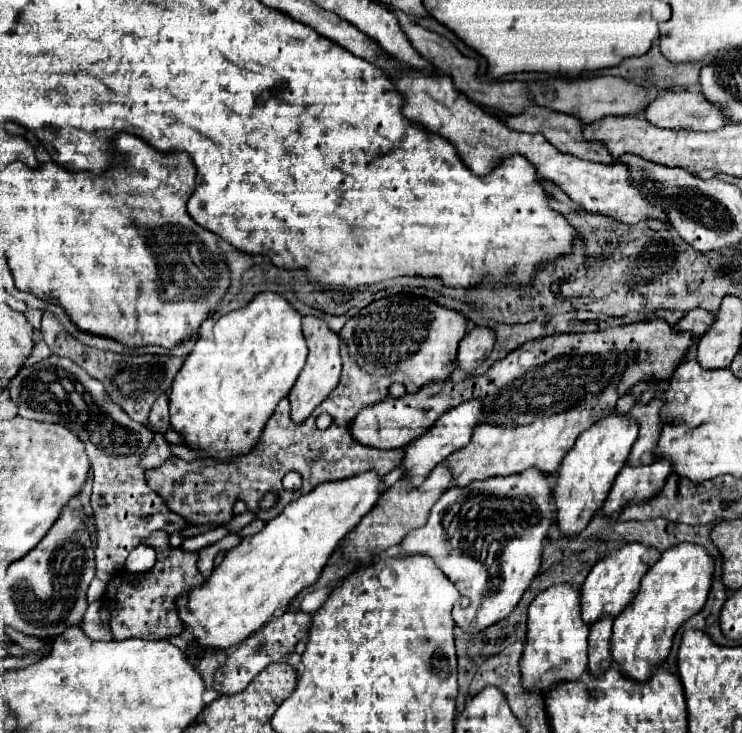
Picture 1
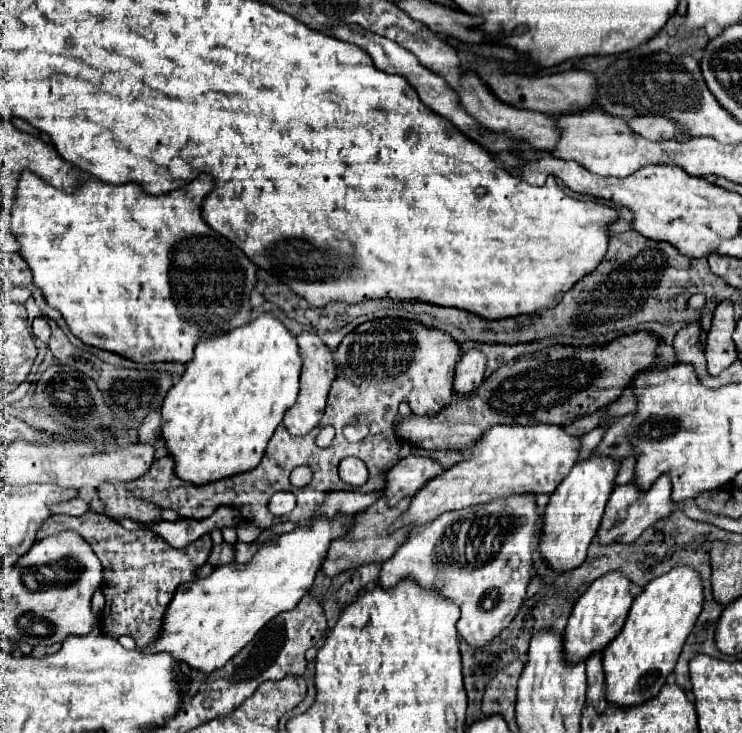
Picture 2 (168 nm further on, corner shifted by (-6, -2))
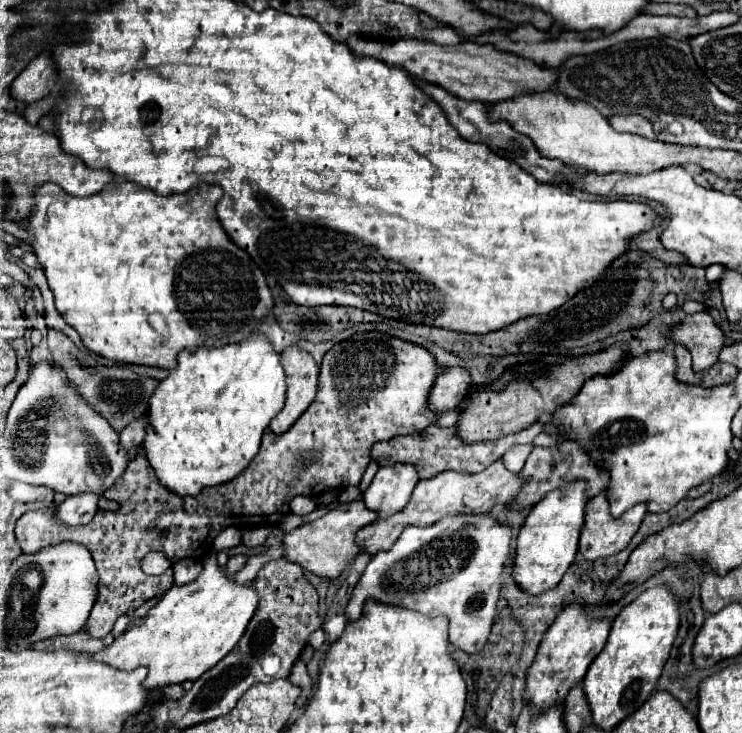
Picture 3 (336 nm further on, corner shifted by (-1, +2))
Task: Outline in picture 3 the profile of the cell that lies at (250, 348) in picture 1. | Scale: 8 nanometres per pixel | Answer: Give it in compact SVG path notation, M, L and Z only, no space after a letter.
M259 332L251 334L241 344L211 350L201 348L195 354L181 350L177 354L177 368L159 382L155 394L149 398L149 424L143 450L151 468L155 468L157 478L167 486L167 490L179 496L197 496L203 488L225 484L227 480L239 476L255 458L263 430L269 426L271 418L281 412L285 404L285 390L285 372L279 362L279 354L273 352L269 340Z

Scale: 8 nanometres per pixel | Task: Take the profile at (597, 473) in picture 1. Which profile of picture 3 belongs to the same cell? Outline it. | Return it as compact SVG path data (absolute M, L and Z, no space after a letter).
M579 480L549 492L539 504L535 504L529 510L517 536L515 562L513 562L513 578L521 590L535 596L555 588L561 582L563 574L567 572L567 566L571 566L577 554L585 504L587 504L585 482Z

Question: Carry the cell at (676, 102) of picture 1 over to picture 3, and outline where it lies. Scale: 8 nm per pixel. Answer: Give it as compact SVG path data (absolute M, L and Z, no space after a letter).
M615 114L611 118L607 118L611 122L611 126L619 132L629 132L629 134L639 134L645 136L649 140L655 140L655 132L649 120L645 120L643 116L637 114Z

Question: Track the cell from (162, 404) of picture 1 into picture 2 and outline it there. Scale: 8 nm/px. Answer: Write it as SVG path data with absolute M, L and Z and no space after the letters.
M152 410L138 428L138 440L154 444L160 438L160 434L162 434L162 414L160 410Z

